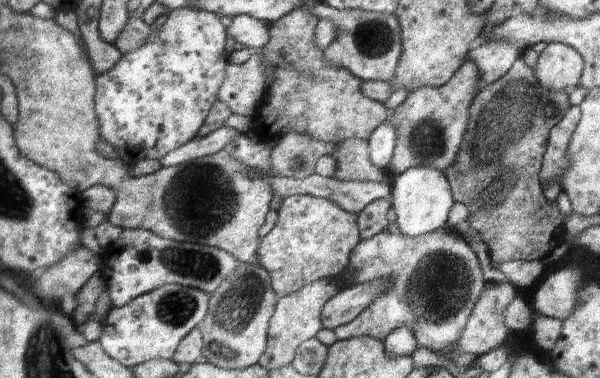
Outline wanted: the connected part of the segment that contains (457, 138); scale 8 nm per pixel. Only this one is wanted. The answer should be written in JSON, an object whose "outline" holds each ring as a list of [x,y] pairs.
{"outline":[[[469,59],[444,86],[427,86],[412,91],[403,104],[390,111],[388,122],[396,133],[396,146],[387,167],[392,176],[420,164],[444,173],[457,163],[457,155],[461,151],[470,123],[470,107],[478,97],[481,80],[478,66]]]}

